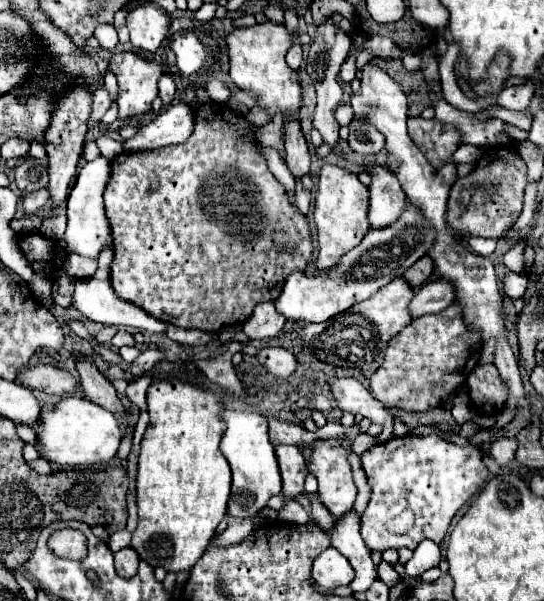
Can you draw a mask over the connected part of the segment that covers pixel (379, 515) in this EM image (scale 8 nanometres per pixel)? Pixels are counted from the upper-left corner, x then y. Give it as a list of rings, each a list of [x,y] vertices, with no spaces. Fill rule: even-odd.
[[[416,436],[390,438],[388,442],[372,446],[362,454],[362,468],[368,476],[372,498],[362,514],[360,534],[370,550],[384,552],[386,548],[410,548],[414,550],[422,540],[430,538],[436,544],[442,542],[454,514],[484,488],[490,472],[484,466],[482,450],[478,446],[456,446],[440,436]],[[404,510],[412,510],[416,520],[406,534],[394,534],[386,528],[386,522],[400,516]]]

